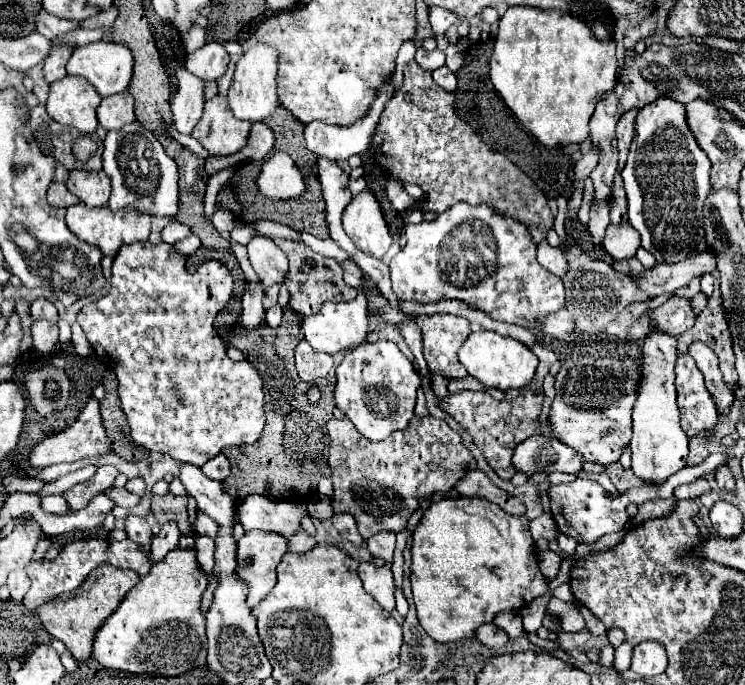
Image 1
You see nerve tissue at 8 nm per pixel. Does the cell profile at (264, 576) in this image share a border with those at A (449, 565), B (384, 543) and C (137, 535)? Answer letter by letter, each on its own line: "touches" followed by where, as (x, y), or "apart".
A: apart
B: apart
C: apart

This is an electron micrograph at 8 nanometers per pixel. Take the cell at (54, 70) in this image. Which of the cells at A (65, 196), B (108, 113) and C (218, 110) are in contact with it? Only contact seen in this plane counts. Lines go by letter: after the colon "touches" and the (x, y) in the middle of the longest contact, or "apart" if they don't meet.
A: apart
B: apart
C: apart

